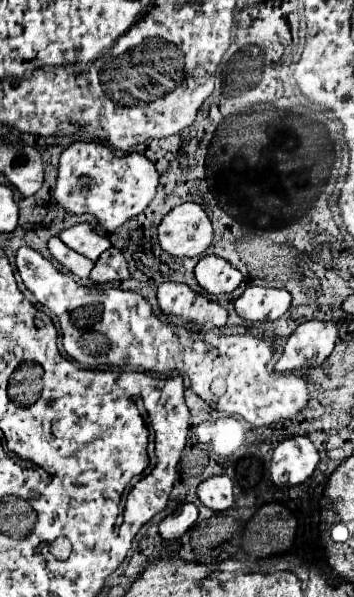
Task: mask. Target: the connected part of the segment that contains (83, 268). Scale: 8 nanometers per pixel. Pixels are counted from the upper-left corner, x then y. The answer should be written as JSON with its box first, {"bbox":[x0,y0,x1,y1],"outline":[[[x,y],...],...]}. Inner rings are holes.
{"bbox":[49,237,95,279],"outline":[[[51,237],[51,239],[49,239],[49,251],[51,251],[51,255],[53,255],[67,271],[71,271],[73,275],[77,275],[77,277],[81,277],[81,279],[87,279],[89,273],[91,273],[91,269],[93,269],[93,265],[95,265],[91,259],[87,259],[87,257],[75,253],[73,249],[69,249],[59,237]]]}

